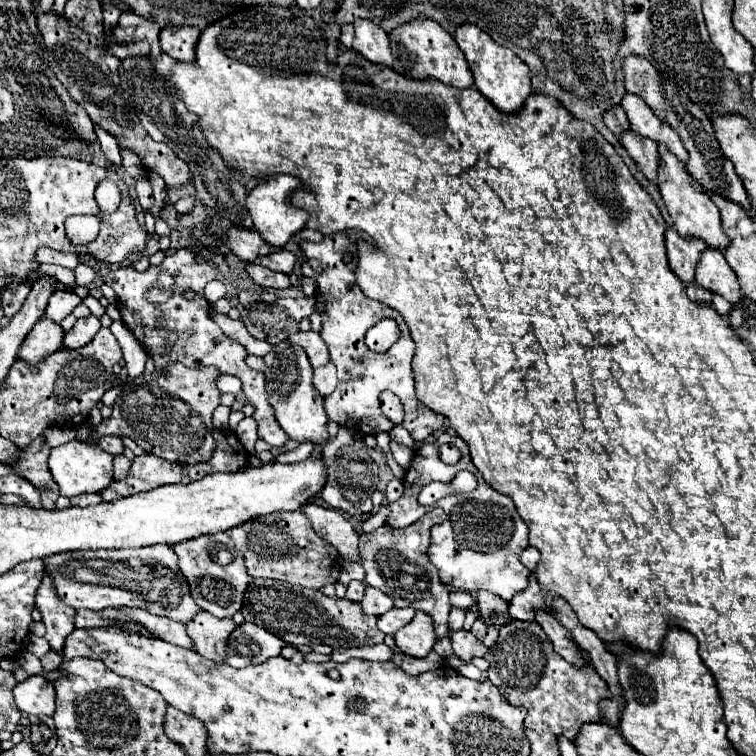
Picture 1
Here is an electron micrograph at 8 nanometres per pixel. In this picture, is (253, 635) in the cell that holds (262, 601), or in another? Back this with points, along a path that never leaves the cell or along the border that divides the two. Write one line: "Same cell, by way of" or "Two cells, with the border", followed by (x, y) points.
Two cells, with the border (246, 621), (254, 622), (270, 630), (287, 644)

